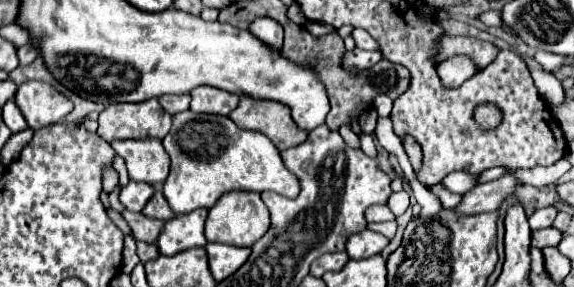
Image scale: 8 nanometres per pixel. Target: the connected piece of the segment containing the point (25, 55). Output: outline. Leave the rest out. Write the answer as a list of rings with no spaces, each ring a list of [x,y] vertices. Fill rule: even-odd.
[[[23,45],[21,49],[17,49],[17,57],[19,57],[19,65],[29,65],[35,61],[37,57],[37,49],[33,45]]]

